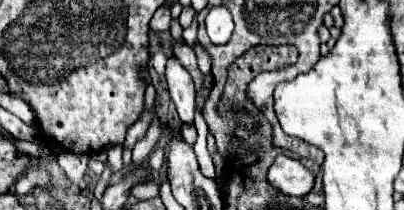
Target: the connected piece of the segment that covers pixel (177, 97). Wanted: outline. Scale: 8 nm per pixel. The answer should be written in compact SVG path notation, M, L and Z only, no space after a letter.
M170 56L164 76L166 76L168 90L170 90L172 102L176 104L180 120L186 122L186 124L192 124L194 122L196 88L194 88L190 72L180 64L180 60L176 56Z

